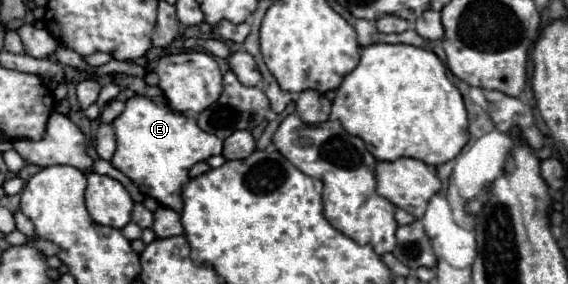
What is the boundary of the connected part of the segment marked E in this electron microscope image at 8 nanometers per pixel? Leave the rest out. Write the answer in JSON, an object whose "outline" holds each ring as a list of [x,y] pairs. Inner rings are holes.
{"outline":[[[133,96],[125,102],[125,110],[113,120],[117,150],[111,164],[121,170],[143,196],[155,198],[161,206],[181,212],[181,186],[189,180],[193,164],[221,154],[223,140],[215,134],[205,134],[193,116],[173,112],[167,106],[157,106],[145,96]]]}

